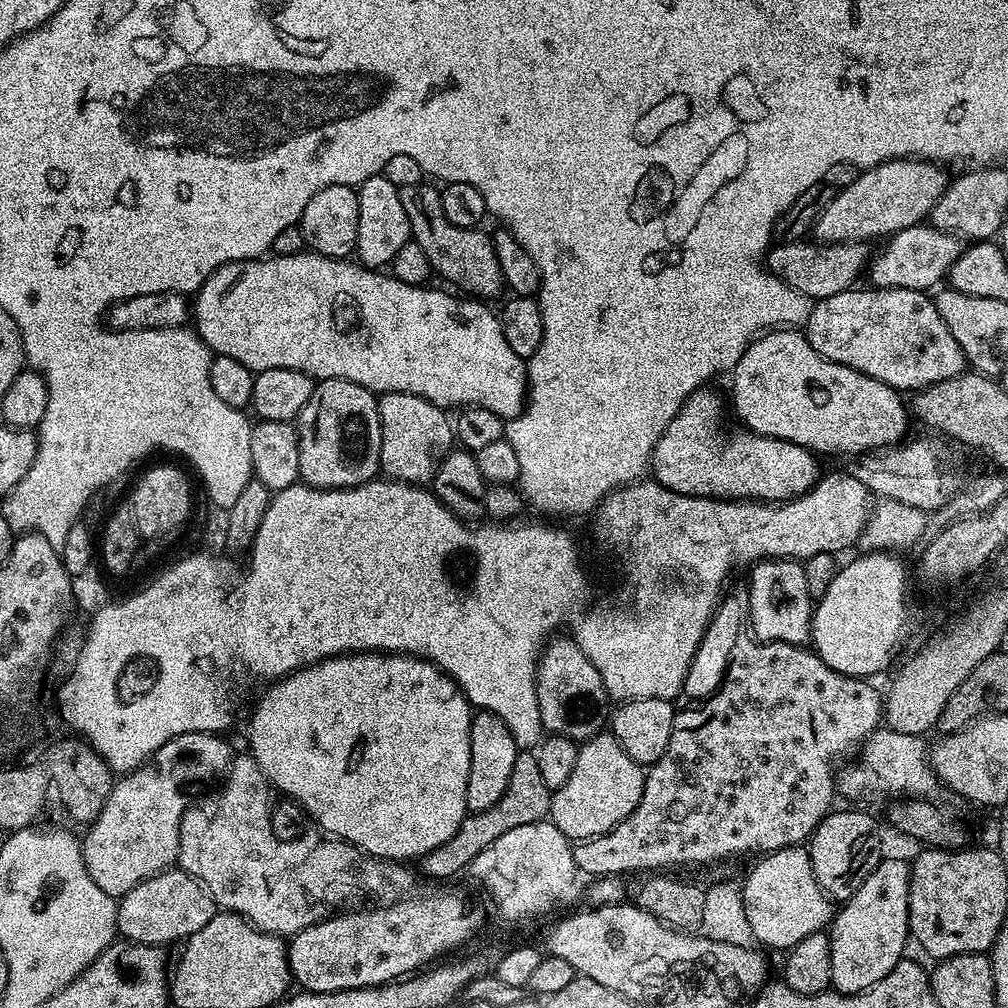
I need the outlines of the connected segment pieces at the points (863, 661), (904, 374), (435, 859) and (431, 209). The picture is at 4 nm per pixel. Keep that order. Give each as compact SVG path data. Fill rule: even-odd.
M865 551L863 555L868 559L868 564L860 564L855 558L849 559L850 572L841 567L839 571L844 575L844 580L836 576L836 588L826 590L824 597L828 599L828 604L817 603L814 608L820 615L820 636L812 638L810 642L820 642L814 649L817 656L828 652L828 660L836 660L832 668L835 672L843 668L873 668L876 672L876 660L884 660L884 652L893 657L897 655L898 649L892 644L892 636L903 637L906 632L900 625L900 608L906 603L903 566L895 560L897 557L891 551Z
M853 286L847 292L813 303L806 335L822 358L850 366L904 394L946 382L946 378L965 371L962 346L954 342L950 326L942 322L936 301L928 292L860 287Z
M517 751L514 774L510 774L510 786L506 786L506 794L502 794L502 798L494 802L490 810L465 816L450 842L442 842L442 846L420 857L419 871L429 872L432 876L456 876L459 872L463 873L472 860L478 858L478 854L482 854L482 850L486 850L486 846L494 842L494 838L502 838L502 834L506 834L506 830L514 830L514 826L526 826L530 822L545 819L551 806L552 792L542 779L542 770L538 766L535 751Z
M435 183L402 186L399 190L402 206L410 218L412 239L422 246L426 258L430 258L430 266L437 277L457 284L464 291L461 293L476 298L488 298L484 296L496 296L505 291L502 266L498 266L498 254L494 254L494 242L487 231L480 232L484 230L479 227L454 226L442 210L440 188Z

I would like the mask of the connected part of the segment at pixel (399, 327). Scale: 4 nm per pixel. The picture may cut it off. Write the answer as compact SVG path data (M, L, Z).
M311 250L290 254L289 256L272 254L267 258L224 264L218 270L214 270L214 274L210 274L210 278L206 278L206 282L195 293L194 330L215 355L234 358L235 361L246 366L253 374L265 372L271 368L298 370L306 373L307 376L315 378L317 381L349 380L358 386L370 389L374 394L386 392L418 394L445 410L456 410L461 406L475 406L486 410L494 410L494 414L503 416L505 421L512 420L524 410L528 395L528 365L518 354L514 354L514 350L510 350L510 345L506 342L506 334L502 334L499 315L495 311L491 312L484 305L487 303L481 302L479 299L460 298L464 300L460 300L456 304L454 297L447 296L446 293L439 292L438 289L432 287L407 284L398 278L394 278L387 271L365 268L363 264L352 258L323 256Z

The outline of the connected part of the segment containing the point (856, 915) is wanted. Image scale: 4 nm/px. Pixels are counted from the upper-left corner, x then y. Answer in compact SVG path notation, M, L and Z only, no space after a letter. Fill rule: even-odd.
M892 856L881 859L880 864L869 874L866 882L858 886L853 896L843 901L844 908L835 913L830 925L830 970L832 971L831 987L838 992L845 992L853 988L861 992L874 986L874 982L882 982L890 970L899 960L905 959L904 947L910 944L910 933L908 931L908 895L910 894L910 864L906 859L899 860Z

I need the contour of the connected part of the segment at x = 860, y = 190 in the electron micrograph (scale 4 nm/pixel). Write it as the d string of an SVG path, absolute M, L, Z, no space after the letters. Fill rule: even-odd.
M919 158L887 160L873 168L865 168L850 186L839 189L828 205L819 209L814 225L817 241L826 244L872 242L875 236L887 238L893 232L929 219L932 207L950 181L941 165ZM825 207L825 208L824 208Z

